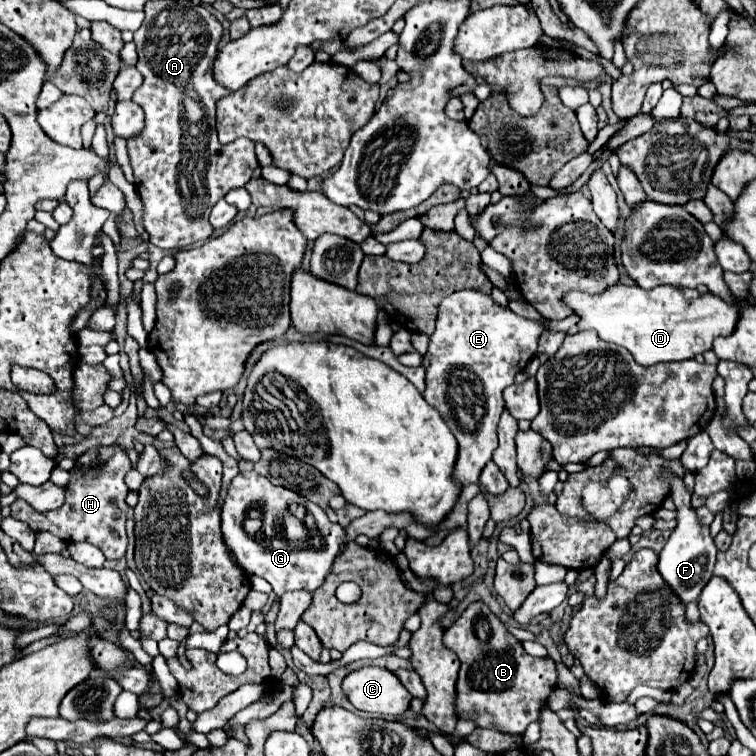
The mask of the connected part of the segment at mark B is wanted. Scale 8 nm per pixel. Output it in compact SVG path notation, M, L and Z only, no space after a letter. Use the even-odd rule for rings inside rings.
M483 600L471 602L455 624L445 630L443 644L461 660L455 692L455 712L459 720L473 720L477 728L491 728L509 736L519 736L539 718L539 708L547 702L557 684L555 662L549 656L529 656L521 642L507 632L501 618L495 616ZM479 620L489 622L491 634L487 640L477 638L475 622Z

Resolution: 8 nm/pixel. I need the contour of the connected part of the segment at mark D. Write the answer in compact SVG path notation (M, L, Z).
M615 284L599 294L569 290L561 302L579 316L579 330L595 330L601 340L627 348L641 366L687 360L703 354L711 350L717 336L729 336L737 322L735 306L711 292L699 294L697 290L677 286L655 286L645 290L639 286Z

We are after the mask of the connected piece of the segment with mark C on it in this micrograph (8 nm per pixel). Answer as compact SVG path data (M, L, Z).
M363 666L349 672L341 688L357 710L369 714L399 716L411 702L411 694L403 688L399 678L381 666Z

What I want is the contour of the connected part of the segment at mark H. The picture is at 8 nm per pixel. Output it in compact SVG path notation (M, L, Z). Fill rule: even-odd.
M111 444L111 446L99 446L95 450L89 450L81 454L75 460L75 466L69 470L71 478L65 486L65 502L57 510L49 510L45 514L39 514L35 510L23 510L23 500L17 498L11 504L11 518L25 522L31 530L47 530L55 534L57 538L65 542L91 542L99 546L107 560L117 560L125 556L127 550L127 532L125 532L125 520L127 520L127 494L129 488L125 484L125 476L131 470L131 462L127 456L127 448L123 444ZM109 528L115 528L119 538L113 538Z

